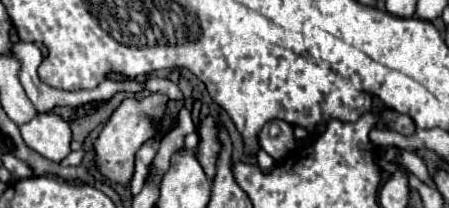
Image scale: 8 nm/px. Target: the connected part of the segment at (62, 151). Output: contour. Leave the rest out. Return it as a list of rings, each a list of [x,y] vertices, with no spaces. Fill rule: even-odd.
[[[57,113],[35,115],[29,123],[21,125],[21,135],[33,151],[55,163],[61,163],[71,153],[69,123]]]

